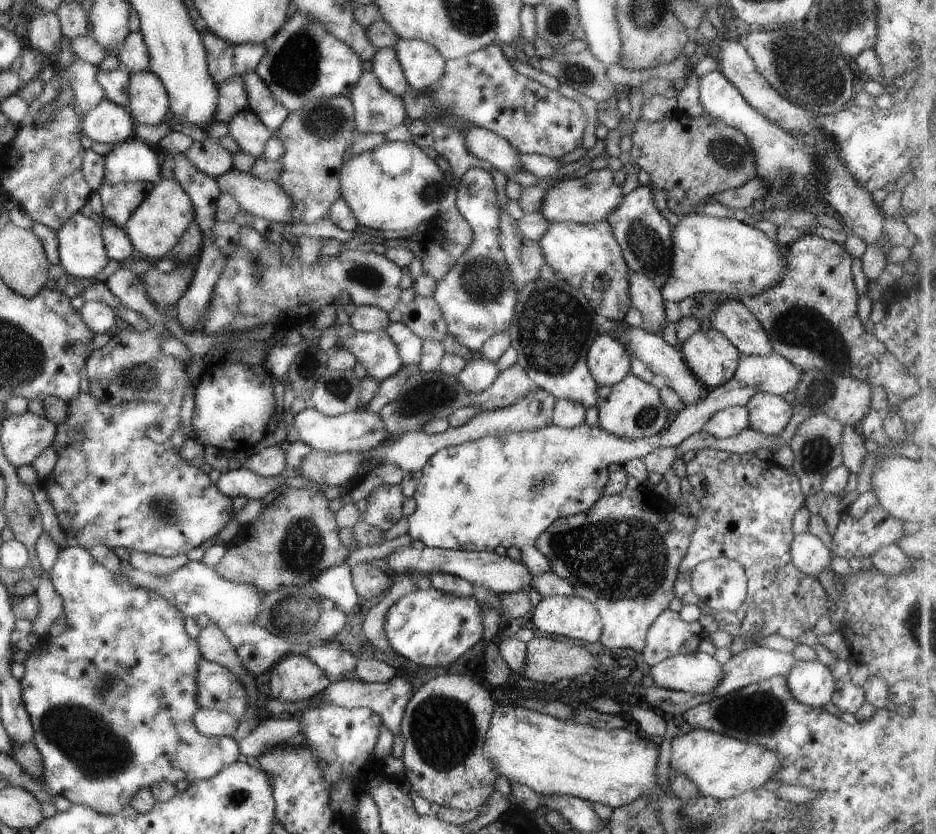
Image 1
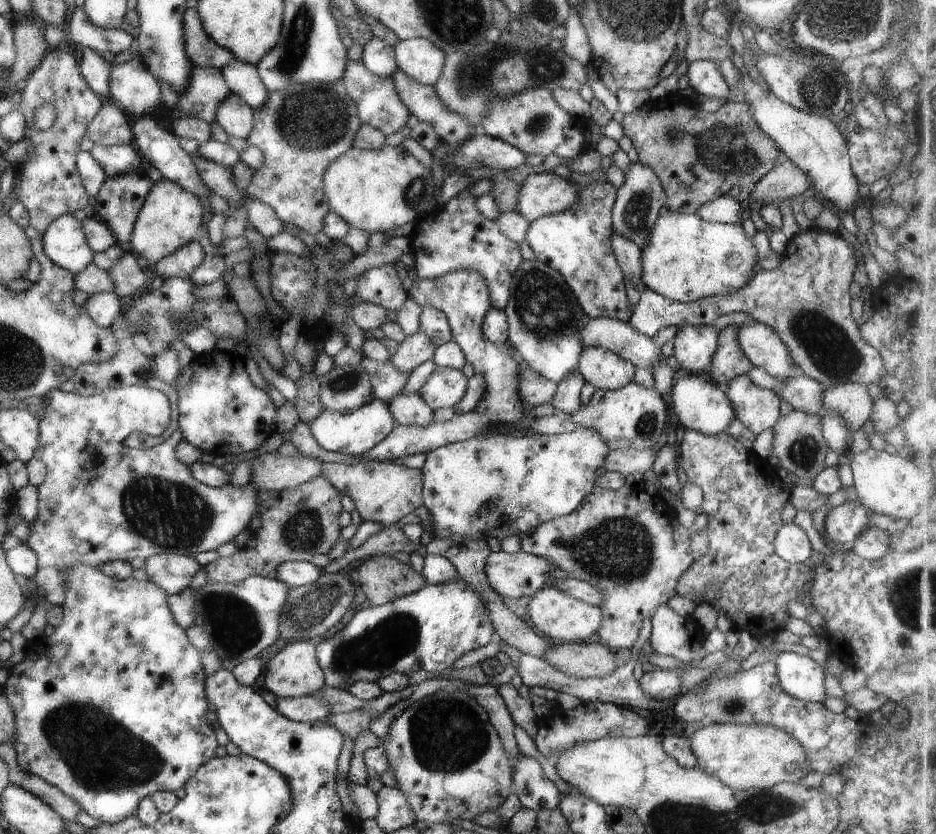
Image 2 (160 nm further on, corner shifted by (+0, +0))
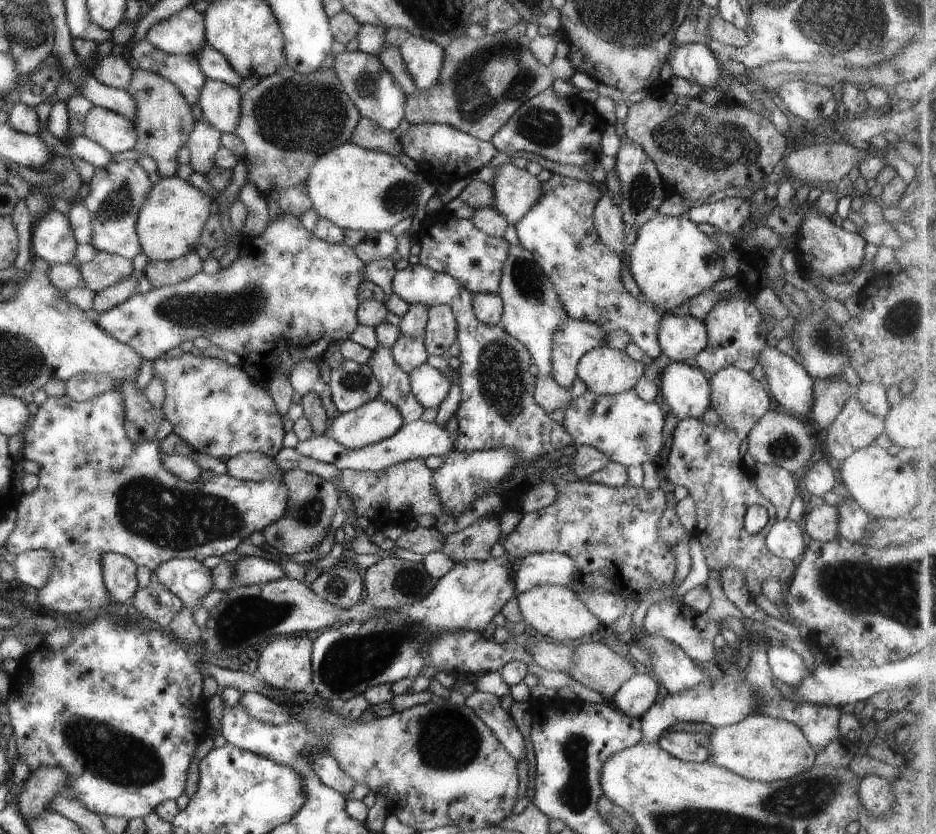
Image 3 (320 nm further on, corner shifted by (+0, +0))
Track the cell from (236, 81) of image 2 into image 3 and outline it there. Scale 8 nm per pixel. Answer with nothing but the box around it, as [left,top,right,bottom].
[193,44,244,88]

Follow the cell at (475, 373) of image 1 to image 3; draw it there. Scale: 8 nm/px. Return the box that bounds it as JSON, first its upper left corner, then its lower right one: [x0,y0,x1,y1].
[409,364,452,409]

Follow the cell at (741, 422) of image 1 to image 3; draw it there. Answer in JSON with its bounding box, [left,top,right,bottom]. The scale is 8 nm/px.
[660,362,712,420]

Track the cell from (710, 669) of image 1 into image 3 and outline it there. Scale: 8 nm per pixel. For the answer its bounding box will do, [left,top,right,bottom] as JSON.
[609,669,658,718]

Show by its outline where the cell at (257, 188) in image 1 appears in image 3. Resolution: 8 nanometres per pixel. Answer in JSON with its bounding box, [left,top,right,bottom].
[185,119,222,176]

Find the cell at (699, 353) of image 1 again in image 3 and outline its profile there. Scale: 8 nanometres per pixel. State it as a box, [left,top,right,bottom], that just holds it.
[658,312,708,363]

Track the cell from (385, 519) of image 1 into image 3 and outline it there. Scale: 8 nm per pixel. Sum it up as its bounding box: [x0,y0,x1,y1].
[274,448,504,536]

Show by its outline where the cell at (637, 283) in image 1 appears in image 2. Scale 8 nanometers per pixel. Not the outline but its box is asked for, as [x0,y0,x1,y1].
[610,231,646,292]

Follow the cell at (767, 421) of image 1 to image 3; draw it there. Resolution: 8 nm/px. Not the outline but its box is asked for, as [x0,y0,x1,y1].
[708,366,772,440]

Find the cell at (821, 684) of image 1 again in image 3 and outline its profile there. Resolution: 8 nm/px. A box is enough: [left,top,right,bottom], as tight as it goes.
[767,646,812,688]

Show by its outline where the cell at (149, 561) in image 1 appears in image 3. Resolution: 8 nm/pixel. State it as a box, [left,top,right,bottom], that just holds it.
[154,559,214,610]

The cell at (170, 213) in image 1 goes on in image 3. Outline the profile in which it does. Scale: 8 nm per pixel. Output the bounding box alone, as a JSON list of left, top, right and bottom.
[136,174,212,262]

